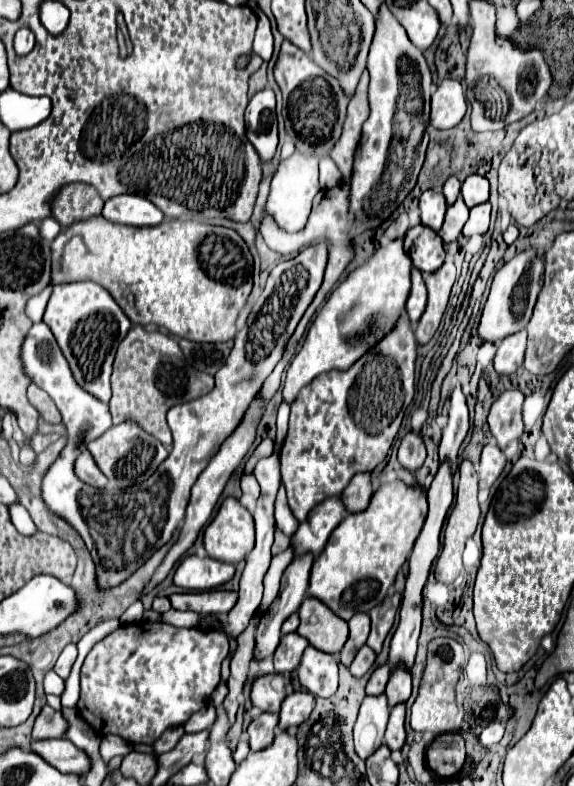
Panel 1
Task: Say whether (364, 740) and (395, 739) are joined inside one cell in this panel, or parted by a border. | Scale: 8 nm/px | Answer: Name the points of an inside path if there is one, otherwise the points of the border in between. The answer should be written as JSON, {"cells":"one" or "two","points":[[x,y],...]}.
{"cells":"two","points":[[384,745],[384,735],[388,724],[388,717],[390,717],[390,708]]}

